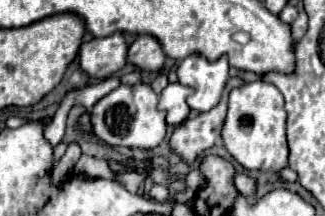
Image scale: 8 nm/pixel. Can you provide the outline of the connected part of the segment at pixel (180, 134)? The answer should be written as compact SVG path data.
M239 76L229 78L229 82L223 90L221 102L213 110L209 110L205 114L189 116L185 122L181 122L175 128L175 132L169 140L169 146L183 162L193 164L195 160L199 160L205 154L205 150L213 148L221 140L221 126L225 124L229 90L233 90L237 86L243 86L243 84L245 82Z

